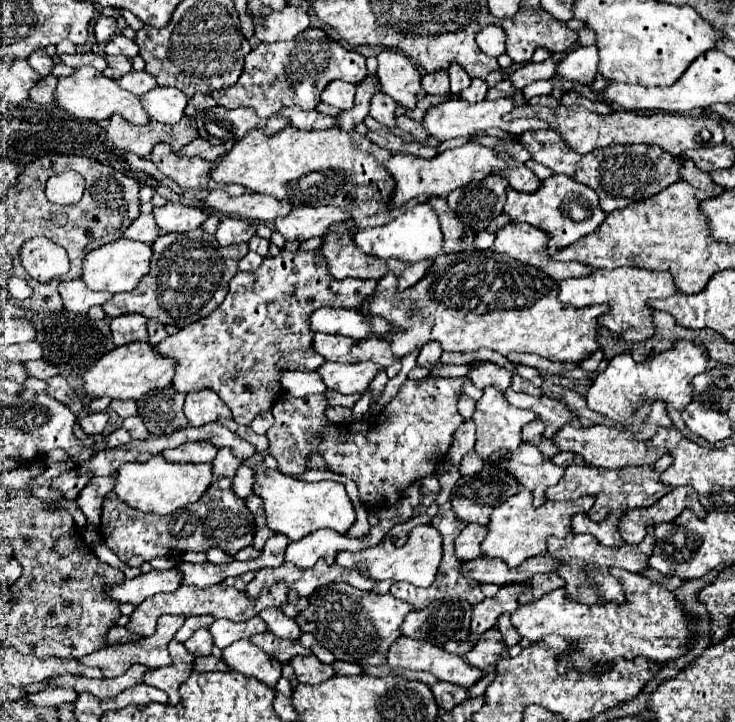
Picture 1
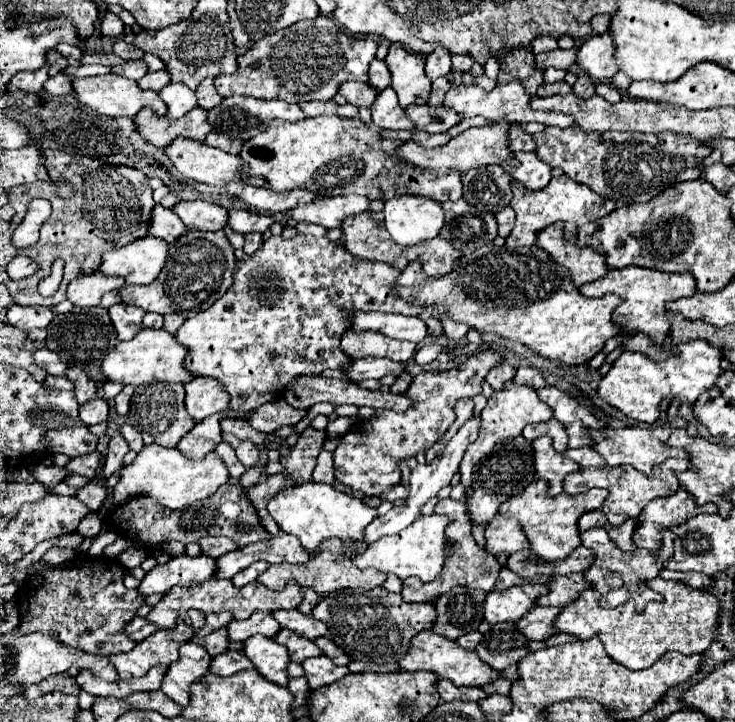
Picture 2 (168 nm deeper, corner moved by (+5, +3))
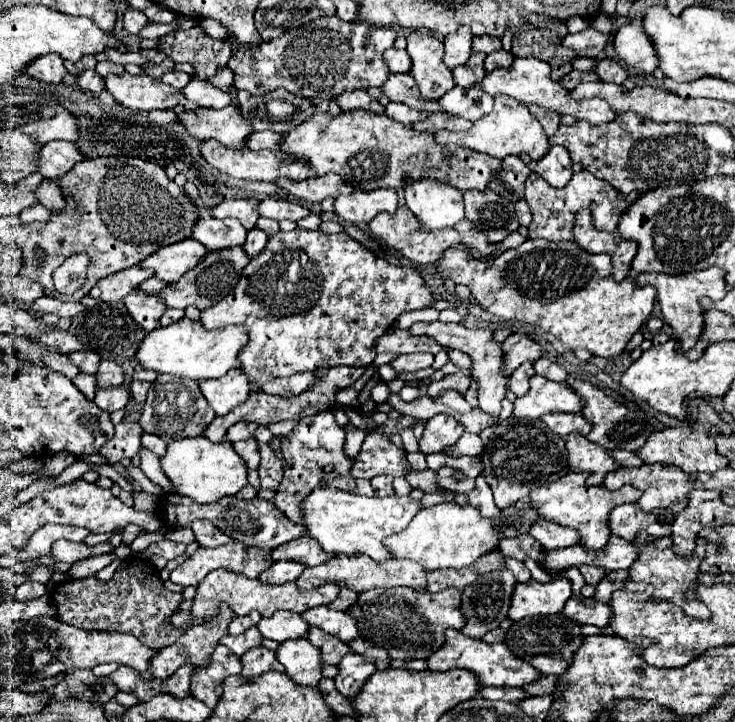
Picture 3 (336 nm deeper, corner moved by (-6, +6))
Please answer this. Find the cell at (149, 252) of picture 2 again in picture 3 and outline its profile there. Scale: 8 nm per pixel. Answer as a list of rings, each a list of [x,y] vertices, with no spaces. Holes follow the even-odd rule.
[[[180,240],[176,244],[158,248],[152,256],[144,258],[138,266],[140,268],[152,268],[154,276],[164,282],[176,282],[182,274],[186,274],[190,268],[194,268],[204,256],[206,248],[196,240]]]

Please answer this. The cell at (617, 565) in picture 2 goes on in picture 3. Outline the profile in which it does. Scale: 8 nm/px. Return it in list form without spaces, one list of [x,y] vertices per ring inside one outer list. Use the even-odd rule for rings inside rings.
[[[642,534],[636,536],[634,545],[638,548],[640,556],[636,558],[636,564],[632,564],[632,568],[628,570],[630,576],[628,576],[626,580],[626,590],[639,593],[648,590],[656,602],[672,602],[672,604],[680,606],[686,616],[692,616],[692,618],[708,618],[708,616],[710,616],[710,610],[708,610],[704,604],[700,604],[700,602],[688,602],[688,600],[684,598],[684,590],[686,590],[690,584],[696,582],[696,576],[698,576],[698,572],[700,572],[700,570],[698,570],[698,564],[700,564],[700,560],[704,558],[704,546],[706,546],[704,540],[698,538],[698,540],[696,540],[696,550],[694,550],[694,554],[692,554],[692,556],[686,556],[686,558],[674,554],[670,548],[660,550],[654,548],[654,546],[650,546],[650,543],[641,542]]]

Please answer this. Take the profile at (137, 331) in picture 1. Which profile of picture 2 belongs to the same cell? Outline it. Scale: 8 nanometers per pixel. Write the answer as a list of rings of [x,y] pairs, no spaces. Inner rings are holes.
[[[119,303],[119,305],[109,307],[109,315],[113,319],[113,325],[117,329],[119,339],[131,341],[141,331],[141,321],[143,321],[145,311],[141,307]]]

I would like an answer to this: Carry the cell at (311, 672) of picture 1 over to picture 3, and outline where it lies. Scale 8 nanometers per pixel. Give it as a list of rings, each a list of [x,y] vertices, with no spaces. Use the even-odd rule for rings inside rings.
[[[358,654],[344,656],[344,660],[340,660],[338,664],[338,674],[334,678],[336,690],[346,698],[352,698],[360,690],[360,686],[372,676],[374,670],[376,670],[374,662],[366,660],[364,656]]]

